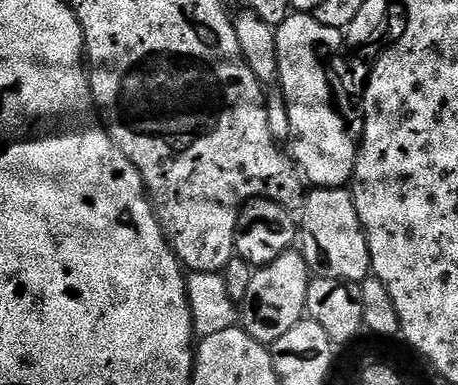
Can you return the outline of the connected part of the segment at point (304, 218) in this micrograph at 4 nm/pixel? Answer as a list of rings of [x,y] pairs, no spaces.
[[[348,188],[308,190],[299,213],[299,252],[305,256],[305,262],[313,277],[323,279],[339,279],[340,281],[363,282],[373,272],[371,251],[367,247],[367,235],[363,231],[363,223],[359,219],[359,211],[355,211],[355,199]]]

